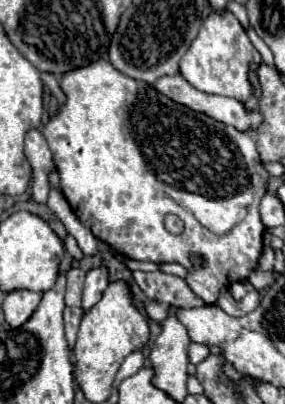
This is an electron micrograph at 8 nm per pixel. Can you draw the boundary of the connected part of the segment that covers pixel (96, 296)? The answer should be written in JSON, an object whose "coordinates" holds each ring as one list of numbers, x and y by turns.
{"coordinates":[[104,265,90,269,86,275,86,283,84,283,82,309,88,311,94,303,98,303,106,287,108,287,108,269]]}

